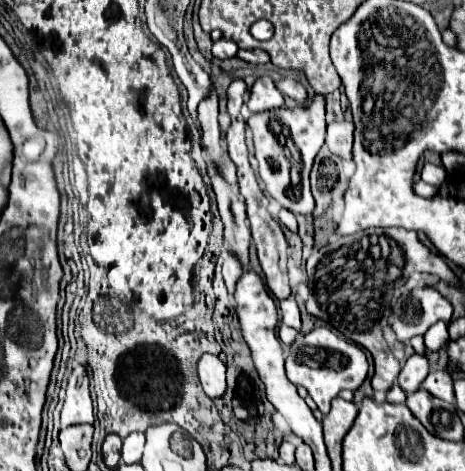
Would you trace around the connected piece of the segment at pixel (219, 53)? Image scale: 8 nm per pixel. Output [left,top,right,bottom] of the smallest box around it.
[211,37,237,59]

